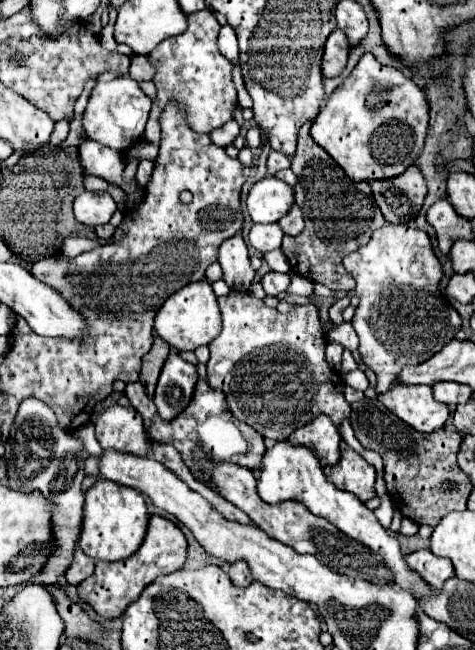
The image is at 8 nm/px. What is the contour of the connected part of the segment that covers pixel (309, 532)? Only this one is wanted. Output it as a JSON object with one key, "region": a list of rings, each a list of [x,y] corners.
{"region":[[[196,452],[196,462],[206,468],[206,472],[212,478],[212,488],[222,494],[226,500],[230,500],[234,506],[238,506],[242,512],[246,512],[250,516],[250,520],[264,530],[270,538],[294,548],[298,554],[312,554],[316,556],[322,564],[326,564],[328,568],[332,568],[338,574],[350,576],[350,578],[362,578],[368,582],[376,582],[376,584],[390,584],[394,582],[392,572],[386,568],[384,560],[374,554],[370,548],[362,546],[360,542],[348,538],[346,534],[342,534],[336,526],[332,526],[328,520],[314,516],[308,508],[304,508],[300,502],[282,502],[282,504],[266,504],[258,492],[256,492],[256,478],[248,468],[236,466],[236,464],[210,464],[210,460],[206,460],[202,456],[202,452]]]}

